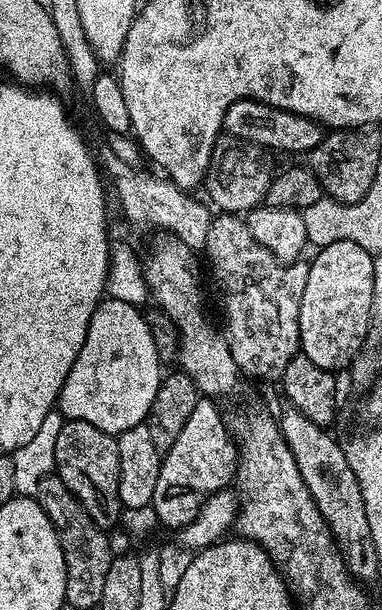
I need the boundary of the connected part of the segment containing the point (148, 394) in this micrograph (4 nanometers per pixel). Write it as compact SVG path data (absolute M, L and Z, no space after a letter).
M102 299L87 326L87 338L56 407L65 420L82 420L99 426L99 430L120 434L131 426L144 424L161 385L163 365L155 354L155 342L145 321L145 312L127 302Z

